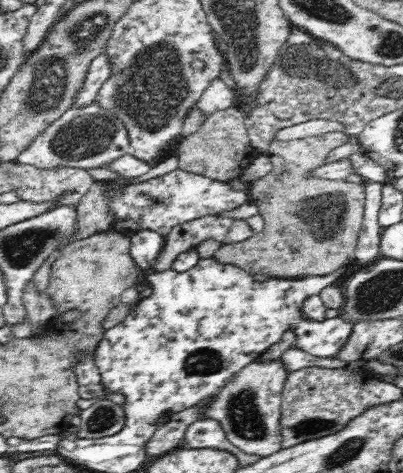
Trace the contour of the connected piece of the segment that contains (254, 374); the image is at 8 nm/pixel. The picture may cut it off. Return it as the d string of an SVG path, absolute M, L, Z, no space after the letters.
M256 359L231 376L229 382L207 400L209 404L203 408L201 419L215 419L219 421L229 442L247 454L260 457L275 454L278 450L282 449L281 440L283 440L283 436L281 433L281 425L279 425L281 420L280 408L282 406L281 396L284 380L288 374L289 372L282 365L282 360L280 359Z

